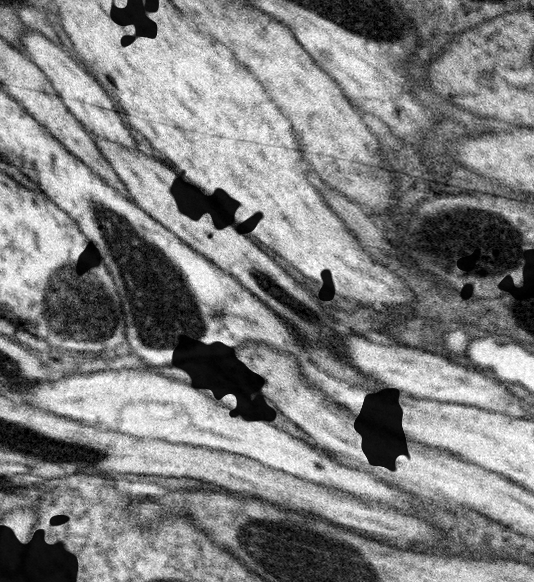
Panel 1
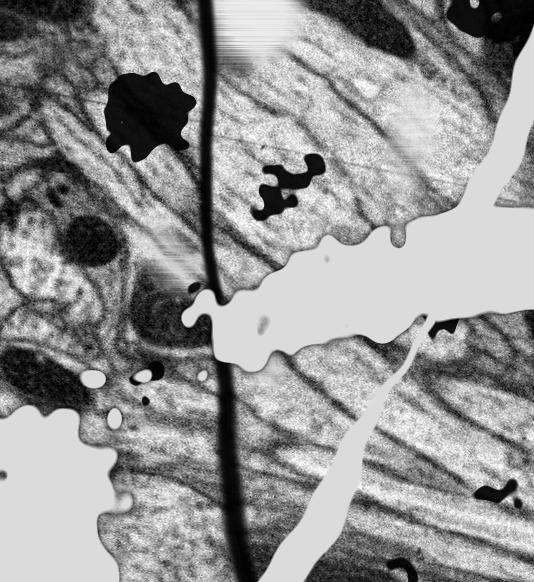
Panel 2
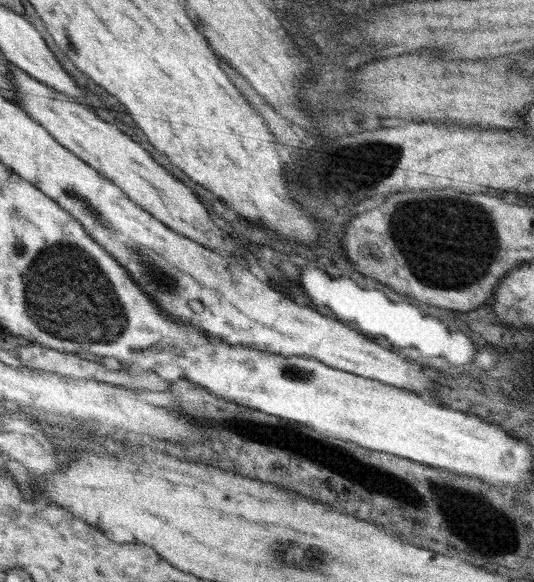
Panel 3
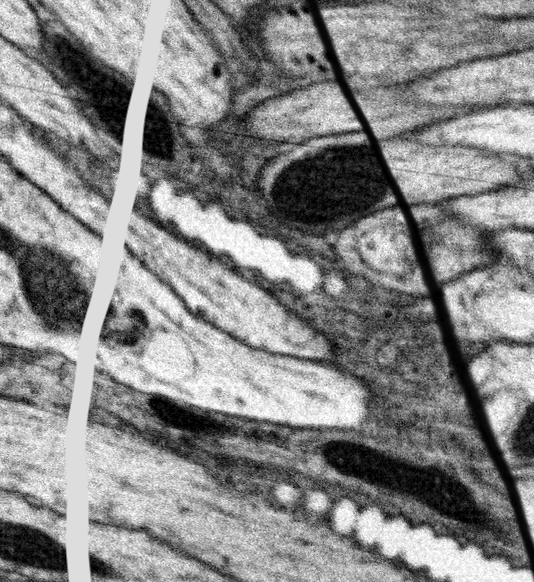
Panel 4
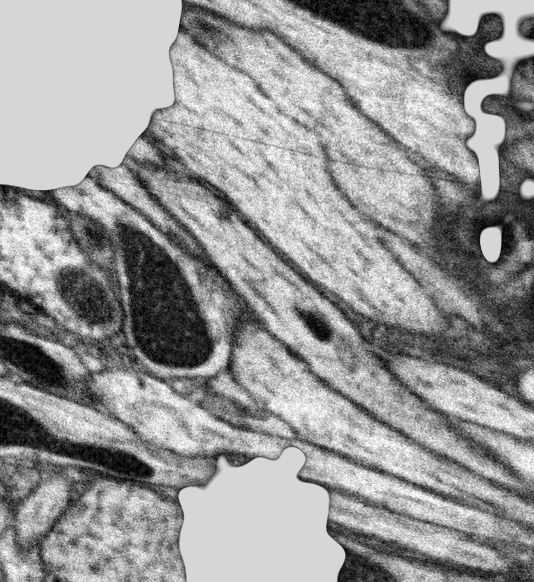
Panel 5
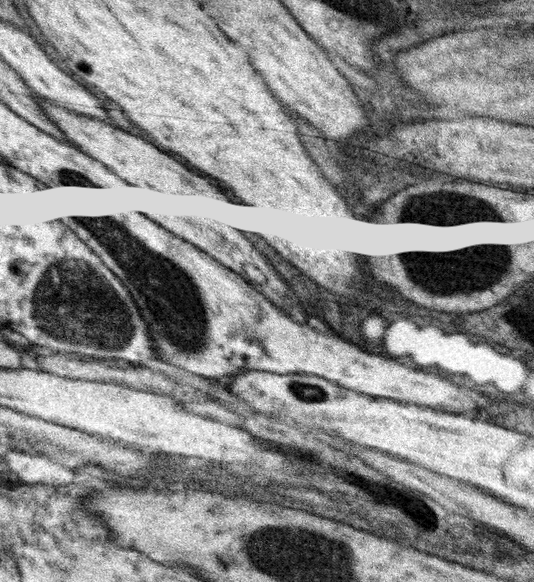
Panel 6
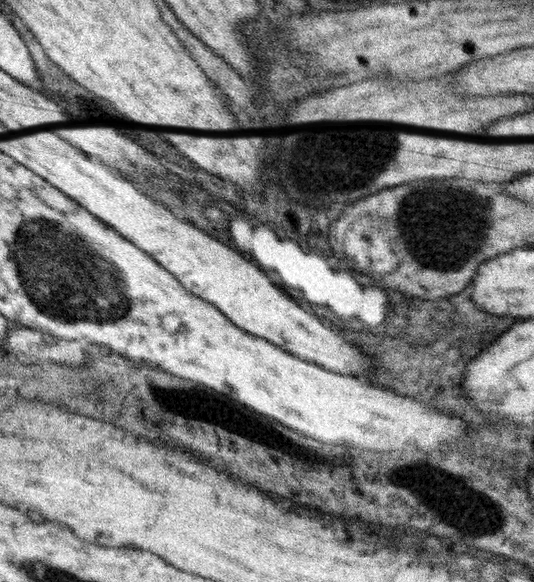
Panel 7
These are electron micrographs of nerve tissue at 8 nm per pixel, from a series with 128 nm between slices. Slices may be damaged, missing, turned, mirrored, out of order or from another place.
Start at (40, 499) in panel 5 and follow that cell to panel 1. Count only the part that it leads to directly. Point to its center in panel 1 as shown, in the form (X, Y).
(17, 526)

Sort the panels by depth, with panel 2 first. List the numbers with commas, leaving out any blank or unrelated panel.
2, 5, 1, 6, 3, 7, 4

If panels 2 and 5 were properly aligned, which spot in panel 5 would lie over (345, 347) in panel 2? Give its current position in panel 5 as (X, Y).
(359, 348)

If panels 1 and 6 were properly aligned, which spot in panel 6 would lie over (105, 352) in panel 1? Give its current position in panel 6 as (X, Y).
(112, 358)

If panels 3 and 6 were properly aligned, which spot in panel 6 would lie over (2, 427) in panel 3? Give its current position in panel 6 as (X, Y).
(0, 434)

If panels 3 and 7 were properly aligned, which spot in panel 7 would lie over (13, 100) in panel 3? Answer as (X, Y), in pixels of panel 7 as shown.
(0, 110)

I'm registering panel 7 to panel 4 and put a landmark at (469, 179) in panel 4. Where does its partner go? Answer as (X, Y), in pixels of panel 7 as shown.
(480, 164)

